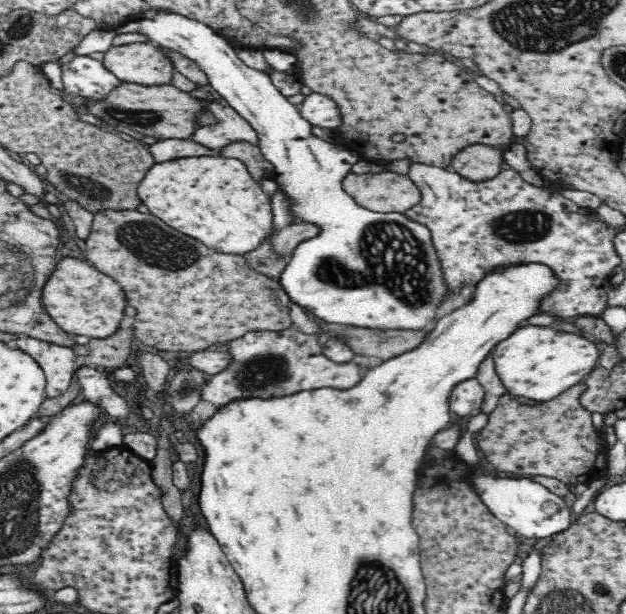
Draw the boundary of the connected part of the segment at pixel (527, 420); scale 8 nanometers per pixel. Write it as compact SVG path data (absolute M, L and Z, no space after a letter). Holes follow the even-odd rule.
M581 381L579 385L569 387L565 393L561 393L559 397L551 399L551 401L543 401L541 405L523 405L519 401L515 401L513 397L509 397L507 393L499 399L497 409L489 415L487 425L479 431L479 455L483 455L483 461L489 461L495 469L503 471L503 473L517 473L523 477L535 477L535 475L545 475L545 477L555 477L567 485L573 483L591 483L593 479L603 479L609 473L609 465L607 459L603 459L601 451L605 449L605 439L601 437L601 433L595 429L593 421L591 421L591 411L587 411L579 397L585 391L585 383ZM577 421L581 425L585 425L585 437L583 439L575 439L575 445L581 449L577 453L577 459L583 465L553 465L551 461L551 451L559 449L559 445L569 445L569 443L553 443L553 437L557 435L559 425L577 425ZM589 445L593 445L593 453L589 453Z

